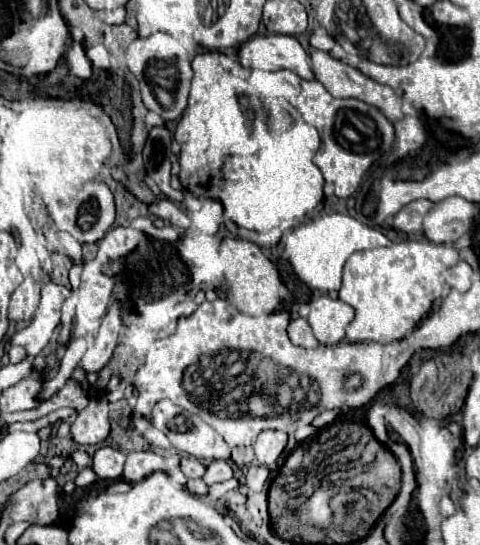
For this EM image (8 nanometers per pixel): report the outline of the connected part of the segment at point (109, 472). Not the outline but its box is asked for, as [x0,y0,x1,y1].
[92,446,126,480]

